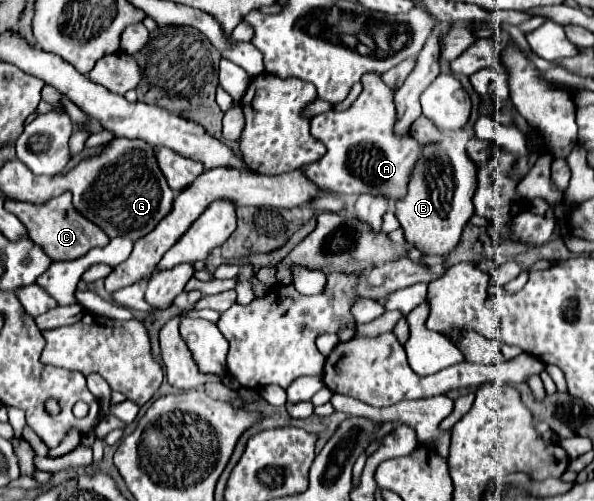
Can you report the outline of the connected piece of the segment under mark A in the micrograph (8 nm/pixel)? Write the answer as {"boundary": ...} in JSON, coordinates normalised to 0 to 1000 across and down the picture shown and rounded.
{"boundary":[[[613,148],[609,164],[609,188],[599,196],[599,204],[582,224],[545,224],[522,240],[522,263],[529,275],[535,275],[549,291],[549,307],[519,327],[505,331],[505,343],[519,347],[532,371],[545,371],[545,379],[562,387],[633,387],[646,391],[657,403],[657,415],[663,415],[663,403],[680,395],[687,375],[687,351],[694,351],[694,331],[707,319],[707,283],[694,275],[694,267],[667,267],[667,208],[663,208],[663,176],[653,176],[640,148]]]}

